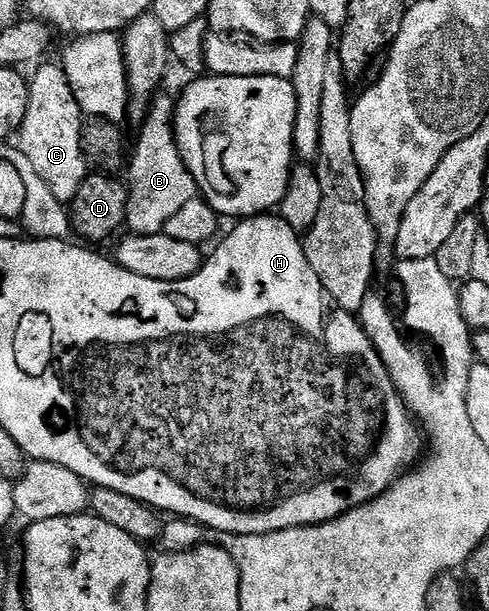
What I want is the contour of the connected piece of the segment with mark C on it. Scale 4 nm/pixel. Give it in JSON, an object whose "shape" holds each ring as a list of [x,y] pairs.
{"shape":[[[39,64],[38,74],[34,78],[31,76],[28,81],[30,98],[20,130],[20,151],[25,155],[26,163],[33,166],[52,194],[56,195],[56,199],[69,203],[76,191],[80,191],[80,183],[84,183],[88,176],[88,166],[80,151],[80,131],[84,114],[76,103],[76,95],[72,95],[68,75],[62,70],[61,64],[46,64]]]}

